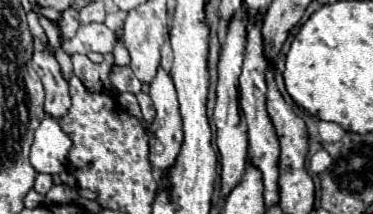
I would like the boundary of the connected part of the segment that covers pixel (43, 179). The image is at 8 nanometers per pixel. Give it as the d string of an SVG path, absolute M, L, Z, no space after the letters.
M39 173L37 175L37 179L35 179L35 191L37 193L41 193L41 195L45 195L49 189L53 187L53 181L51 181L51 175L47 175L47 173Z

